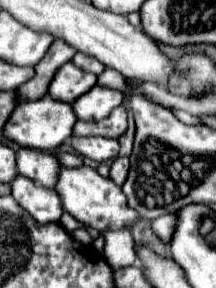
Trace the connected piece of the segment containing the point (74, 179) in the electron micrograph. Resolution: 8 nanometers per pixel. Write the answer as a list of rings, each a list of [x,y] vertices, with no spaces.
[[[83,165],[83,167],[75,167],[75,169],[61,169],[57,175],[55,191],[61,197],[63,211],[71,213],[77,221],[91,225],[97,231],[131,227],[135,241],[151,241],[151,245],[155,245],[155,249],[159,249],[159,253],[167,253],[167,249],[163,249],[163,245],[159,245],[159,241],[155,241],[155,237],[151,237],[151,231],[147,229],[149,223],[135,221],[135,213],[131,213],[131,209],[127,209],[127,201],[123,197],[121,187],[117,187],[111,179],[101,177],[93,167]]]

